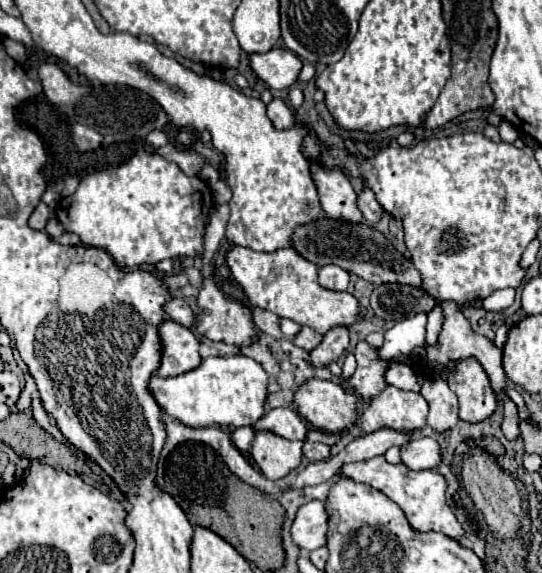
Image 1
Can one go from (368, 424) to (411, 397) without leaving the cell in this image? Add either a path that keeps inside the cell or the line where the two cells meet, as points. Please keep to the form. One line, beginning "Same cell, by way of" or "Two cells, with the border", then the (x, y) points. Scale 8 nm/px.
Same cell, by way of (387, 404)

